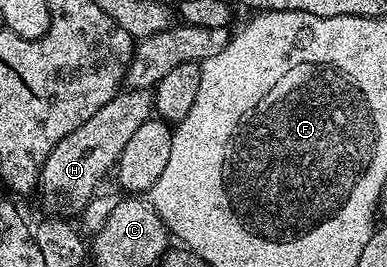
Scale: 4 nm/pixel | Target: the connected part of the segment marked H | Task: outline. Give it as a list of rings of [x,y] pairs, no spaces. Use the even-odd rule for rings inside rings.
[[[124,89],[115,95],[105,108],[93,112],[81,128],[69,132],[65,140],[61,140],[49,152],[43,170],[39,173],[38,193],[43,193],[43,202],[50,213],[55,216],[71,216],[79,214],[91,202],[95,189],[103,182],[106,174],[110,175],[119,164],[121,152],[125,152],[125,144],[153,116],[155,96],[150,89]]]

